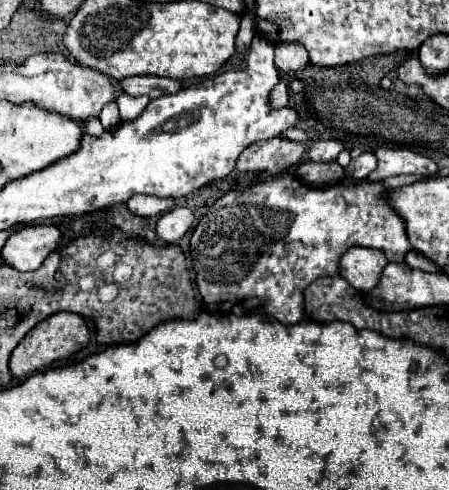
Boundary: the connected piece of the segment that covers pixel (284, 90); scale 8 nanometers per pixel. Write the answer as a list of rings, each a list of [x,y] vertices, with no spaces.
[[[280,78],[280,82],[272,90],[272,104],[276,104],[276,106],[288,104],[288,86],[286,86],[286,80],[284,78]]]

